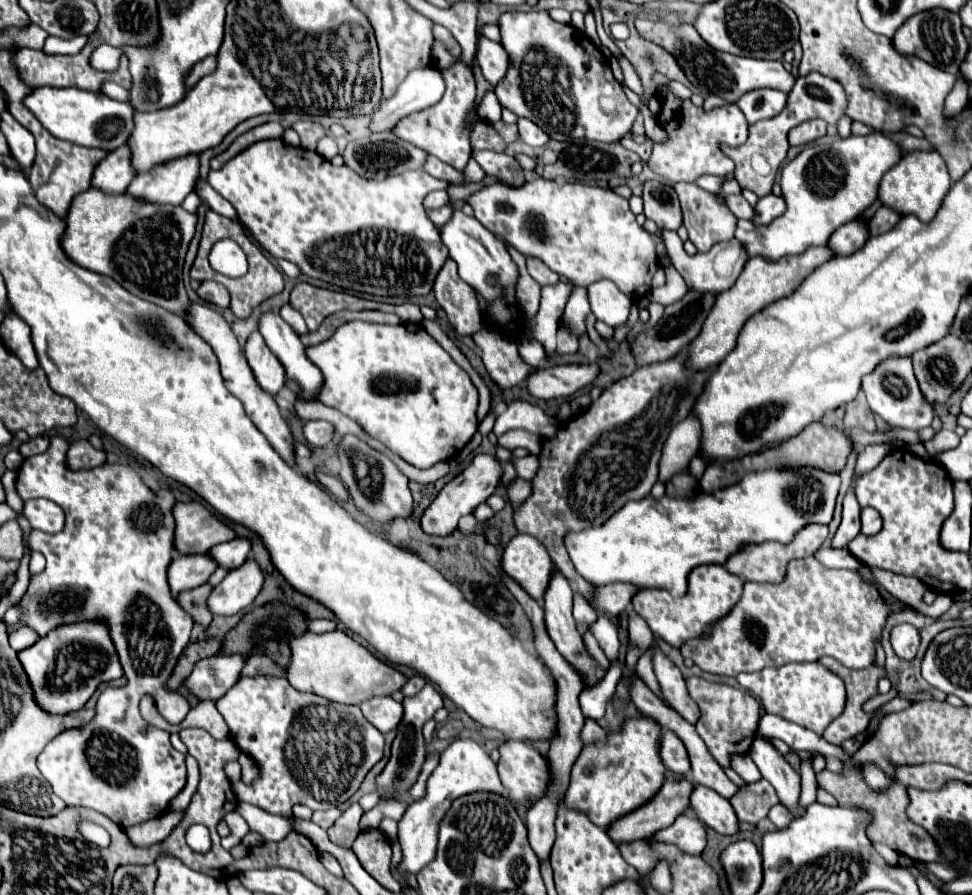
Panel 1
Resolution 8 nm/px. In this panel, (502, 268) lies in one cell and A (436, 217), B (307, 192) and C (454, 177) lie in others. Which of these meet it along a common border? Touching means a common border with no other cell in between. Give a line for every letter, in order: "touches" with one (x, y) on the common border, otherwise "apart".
A: touches (448, 220)
B: touches (443, 244)
C: apart

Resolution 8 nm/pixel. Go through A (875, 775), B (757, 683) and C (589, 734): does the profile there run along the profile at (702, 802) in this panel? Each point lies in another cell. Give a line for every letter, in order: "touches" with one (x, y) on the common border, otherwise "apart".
A: apart
B: apart
C: apart

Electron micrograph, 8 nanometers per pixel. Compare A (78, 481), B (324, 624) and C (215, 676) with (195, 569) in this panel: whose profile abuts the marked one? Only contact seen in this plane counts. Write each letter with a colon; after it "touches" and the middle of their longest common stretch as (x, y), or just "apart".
A: touches (167, 577)
B: apart
C: apart

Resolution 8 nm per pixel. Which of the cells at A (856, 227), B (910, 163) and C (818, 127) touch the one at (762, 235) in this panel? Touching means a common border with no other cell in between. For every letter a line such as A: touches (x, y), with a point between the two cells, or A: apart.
A: touches (840, 226)
B: touches (884, 174)
C: touches (812, 143)

